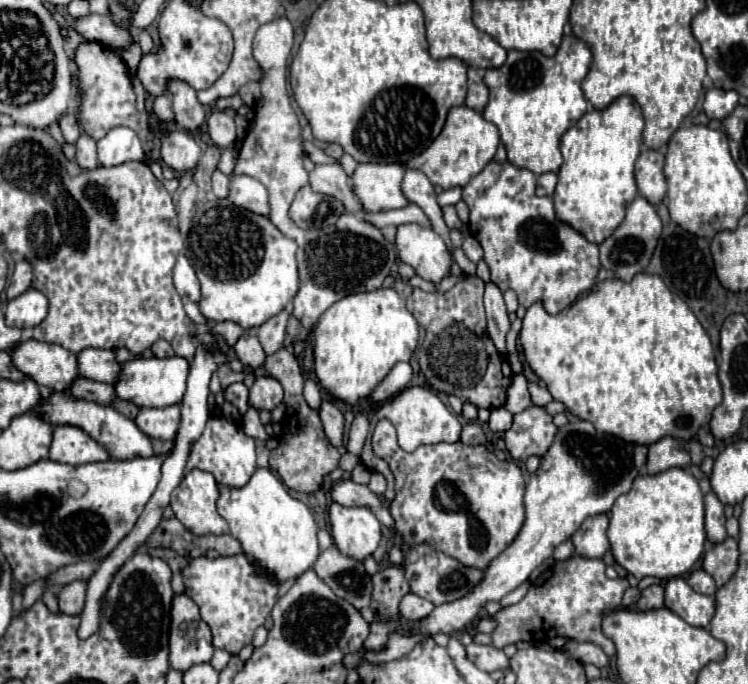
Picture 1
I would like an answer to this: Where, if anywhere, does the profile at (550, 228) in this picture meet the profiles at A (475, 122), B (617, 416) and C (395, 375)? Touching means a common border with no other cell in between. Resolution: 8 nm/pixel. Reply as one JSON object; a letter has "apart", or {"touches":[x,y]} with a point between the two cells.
{"A":{"touches":[479,171]},"B":{"touches":[563,307]},"C":"apart"}

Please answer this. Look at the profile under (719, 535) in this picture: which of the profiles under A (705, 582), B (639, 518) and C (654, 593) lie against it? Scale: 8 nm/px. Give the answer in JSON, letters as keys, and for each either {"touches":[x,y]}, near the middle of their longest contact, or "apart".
{"A":"apart","B":{"touches":[703,517]},"C":"apart"}

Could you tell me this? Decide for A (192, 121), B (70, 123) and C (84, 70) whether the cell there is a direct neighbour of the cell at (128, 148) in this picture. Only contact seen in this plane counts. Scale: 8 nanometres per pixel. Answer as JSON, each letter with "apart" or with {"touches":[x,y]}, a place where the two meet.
{"A":"apart","B":"apart","C":{"touches":[126,127]}}

